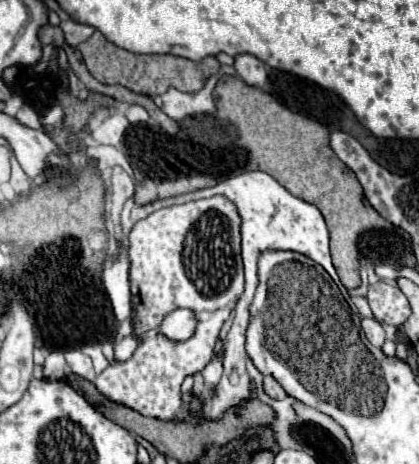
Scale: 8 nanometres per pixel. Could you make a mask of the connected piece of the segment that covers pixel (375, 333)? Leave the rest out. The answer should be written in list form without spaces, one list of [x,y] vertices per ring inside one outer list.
[[[363,319],[363,321],[361,321],[361,327],[363,327],[363,331],[365,331],[365,337],[367,337],[375,347],[381,347],[381,345],[383,345],[383,341],[385,341],[385,331],[383,331],[383,327],[381,327],[379,321],[375,321],[375,319]]]

